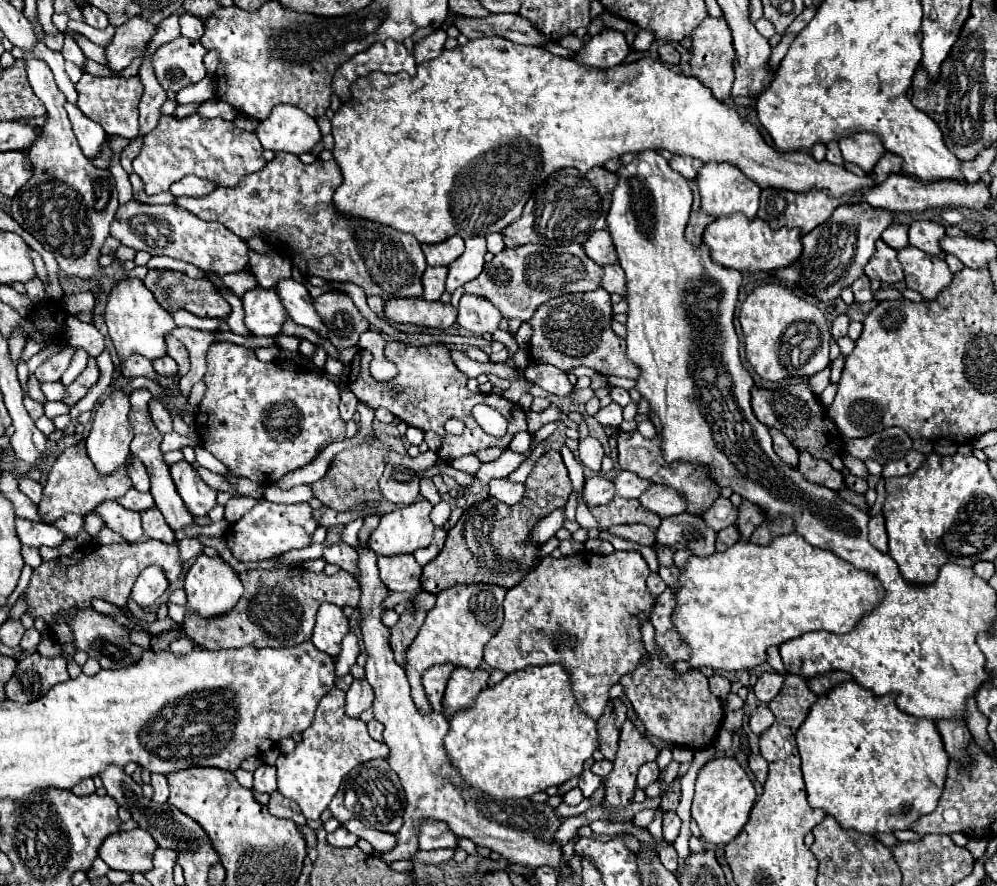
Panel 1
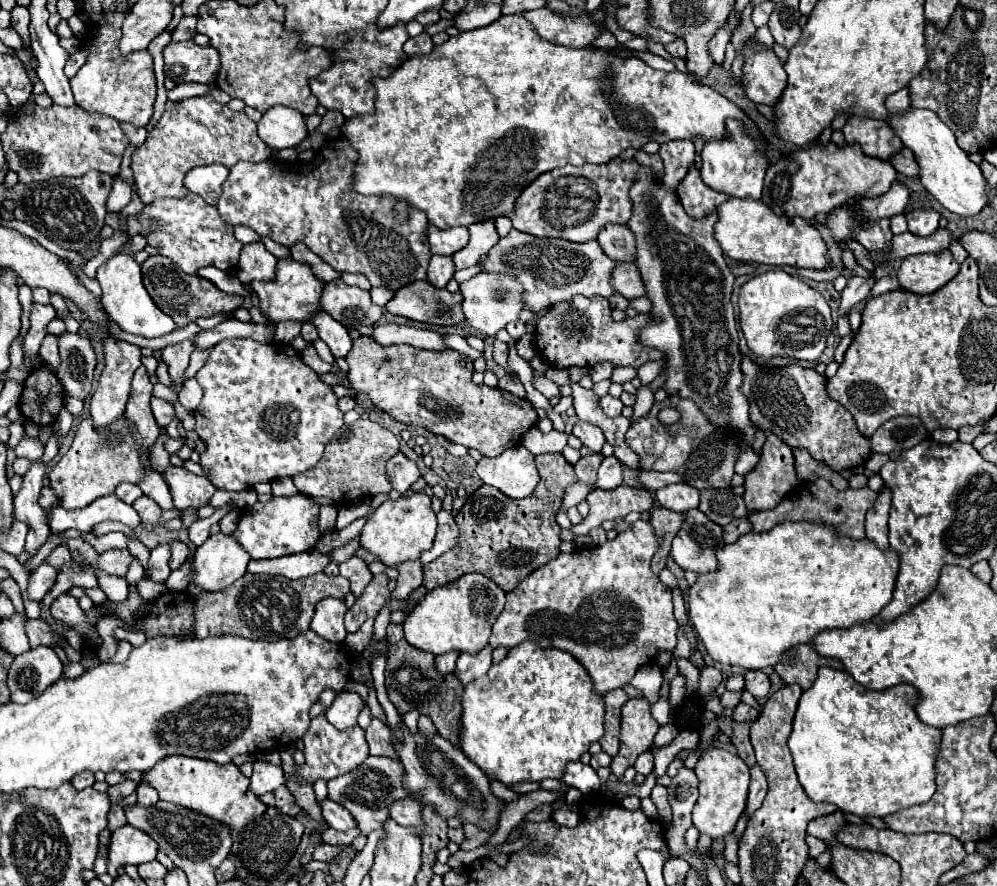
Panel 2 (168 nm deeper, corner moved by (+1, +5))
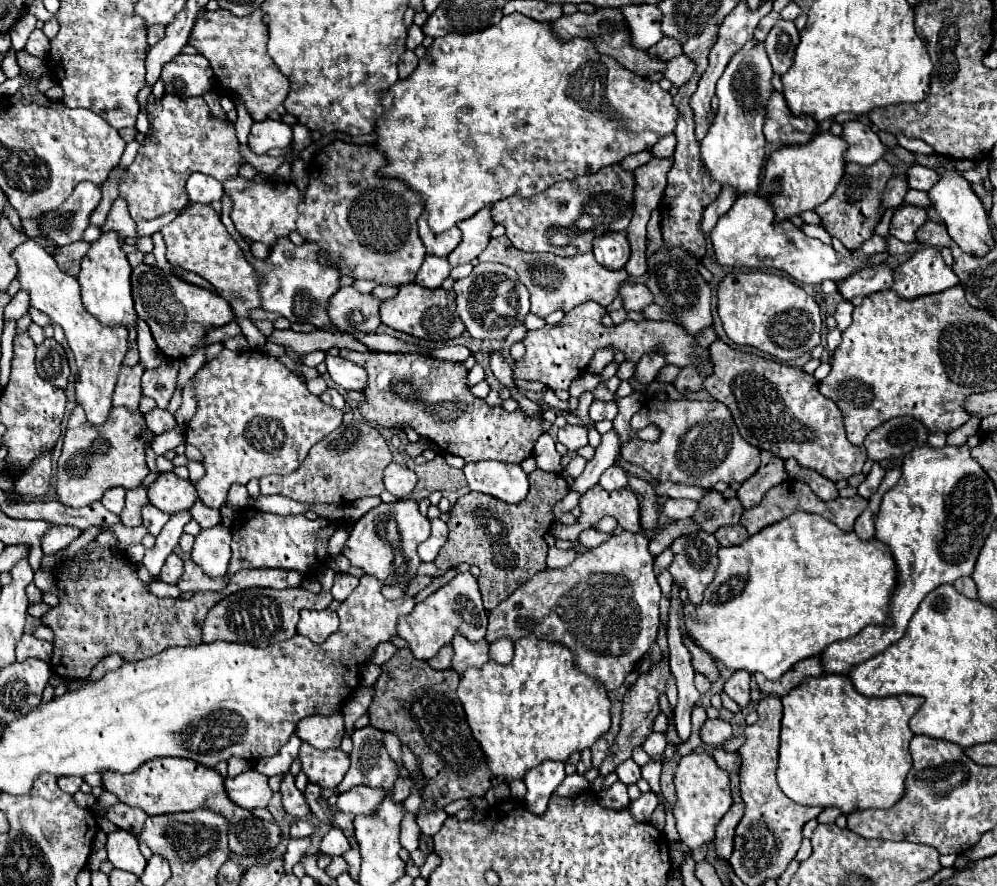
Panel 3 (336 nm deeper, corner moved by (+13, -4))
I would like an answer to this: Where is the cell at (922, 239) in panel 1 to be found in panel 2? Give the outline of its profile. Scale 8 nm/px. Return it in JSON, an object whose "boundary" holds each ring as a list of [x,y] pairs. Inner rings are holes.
{"boundary":[[[914,208],[912,212],[906,214],[908,218],[908,230],[916,236],[930,236],[938,228],[940,214],[934,212],[932,208]]]}

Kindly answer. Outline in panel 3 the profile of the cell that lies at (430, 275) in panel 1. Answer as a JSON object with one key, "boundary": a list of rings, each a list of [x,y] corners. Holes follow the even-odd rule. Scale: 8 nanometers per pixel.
{"boundary":[[[428,255],[416,275],[416,283],[426,289],[438,289],[442,281],[450,275],[450,265],[446,257],[434,257]]]}

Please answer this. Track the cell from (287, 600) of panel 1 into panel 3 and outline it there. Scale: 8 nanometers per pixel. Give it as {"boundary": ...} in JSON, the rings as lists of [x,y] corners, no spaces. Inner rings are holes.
{"boundary":[[[250,587],[236,595],[224,597],[220,603],[216,603],[202,625],[202,639],[204,643],[214,641],[232,641],[232,643],[248,643],[252,647],[268,647],[272,643],[286,641],[296,635],[296,623],[298,613],[302,609],[326,609],[332,603],[330,591],[312,593],[302,587],[296,589],[266,589],[266,587]]]}

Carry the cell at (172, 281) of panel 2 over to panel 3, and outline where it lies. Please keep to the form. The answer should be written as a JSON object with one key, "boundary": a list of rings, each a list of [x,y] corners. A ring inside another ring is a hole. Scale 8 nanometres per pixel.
{"boundary":[[[138,265],[132,269],[132,297],[136,313],[150,325],[156,345],[172,359],[192,355],[192,347],[202,341],[208,327],[220,327],[234,319],[230,303],[220,295],[150,265]]]}

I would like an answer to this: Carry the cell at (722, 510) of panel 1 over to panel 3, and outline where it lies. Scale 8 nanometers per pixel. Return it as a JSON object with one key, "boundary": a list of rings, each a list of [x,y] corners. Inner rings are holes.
{"boundary":[[[708,491],[702,501],[698,501],[698,509],[694,513],[694,521],[706,531],[716,533],[718,527],[736,525],[742,515],[742,505],[738,499],[724,499],[718,491]]]}

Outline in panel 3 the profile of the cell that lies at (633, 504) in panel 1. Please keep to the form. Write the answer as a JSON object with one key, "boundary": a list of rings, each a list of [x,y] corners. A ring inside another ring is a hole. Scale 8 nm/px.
{"boundary":[[[596,485],[594,489],[586,491],[580,497],[580,509],[582,509],[582,515],[580,515],[578,523],[574,523],[574,525],[556,523],[552,527],[552,535],[556,539],[566,539],[566,541],[574,543],[574,541],[578,541],[578,535],[584,529],[594,527],[606,515],[616,517],[620,527],[624,527],[626,531],[636,533],[640,529],[640,505],[638,505],[636,493],[630,489],[604,491],[604,489],[600,489],[600,485]]]}

